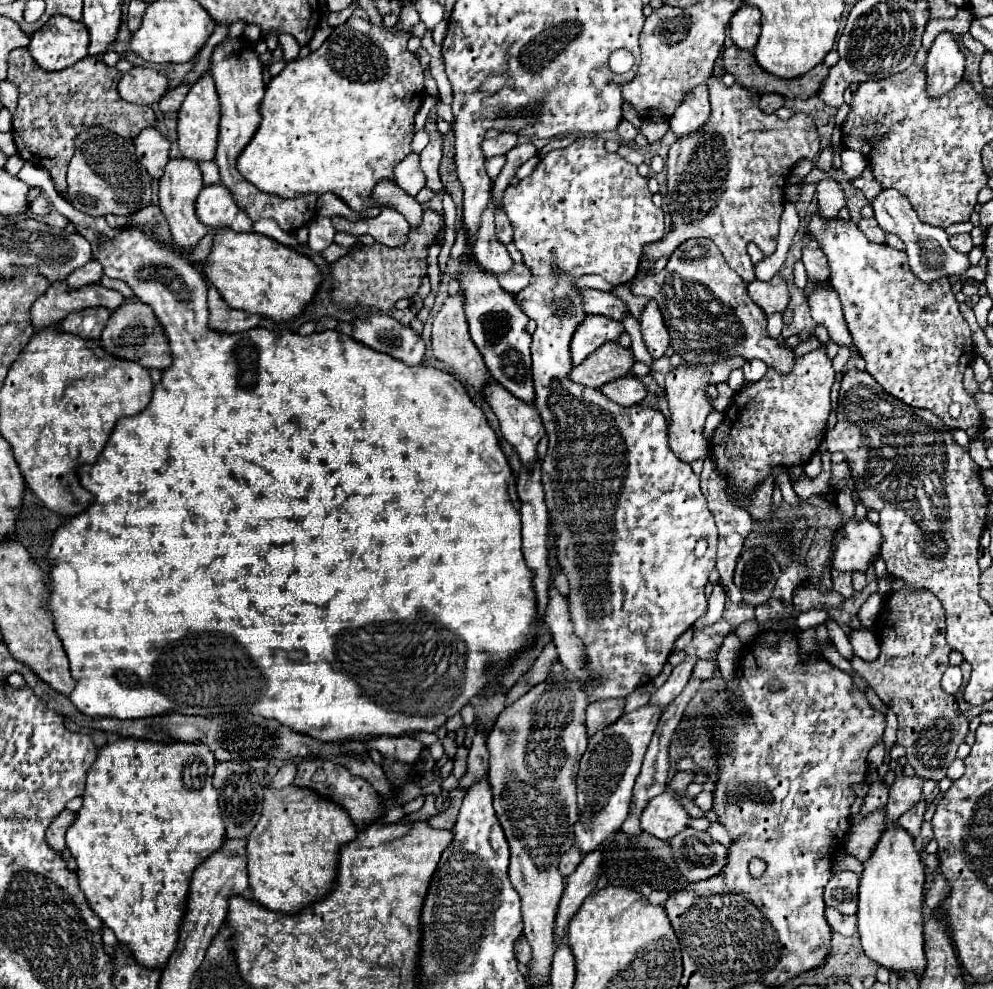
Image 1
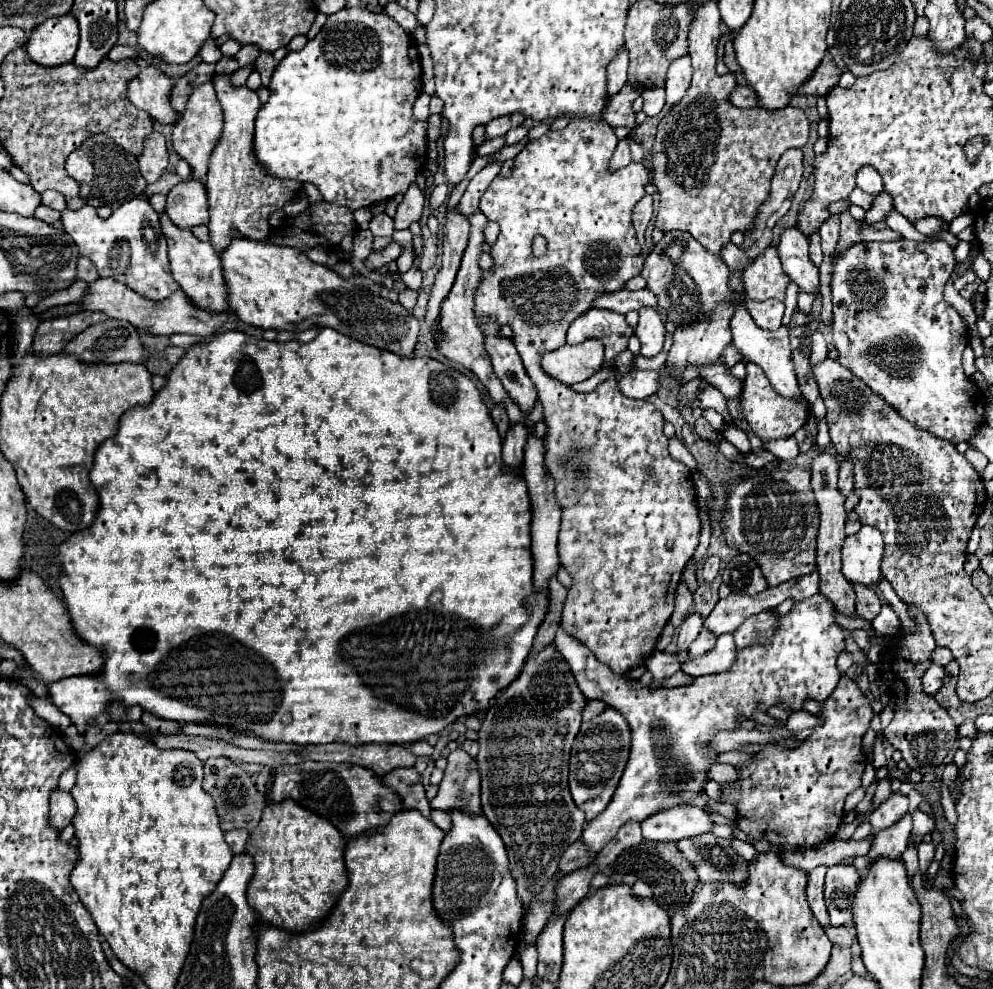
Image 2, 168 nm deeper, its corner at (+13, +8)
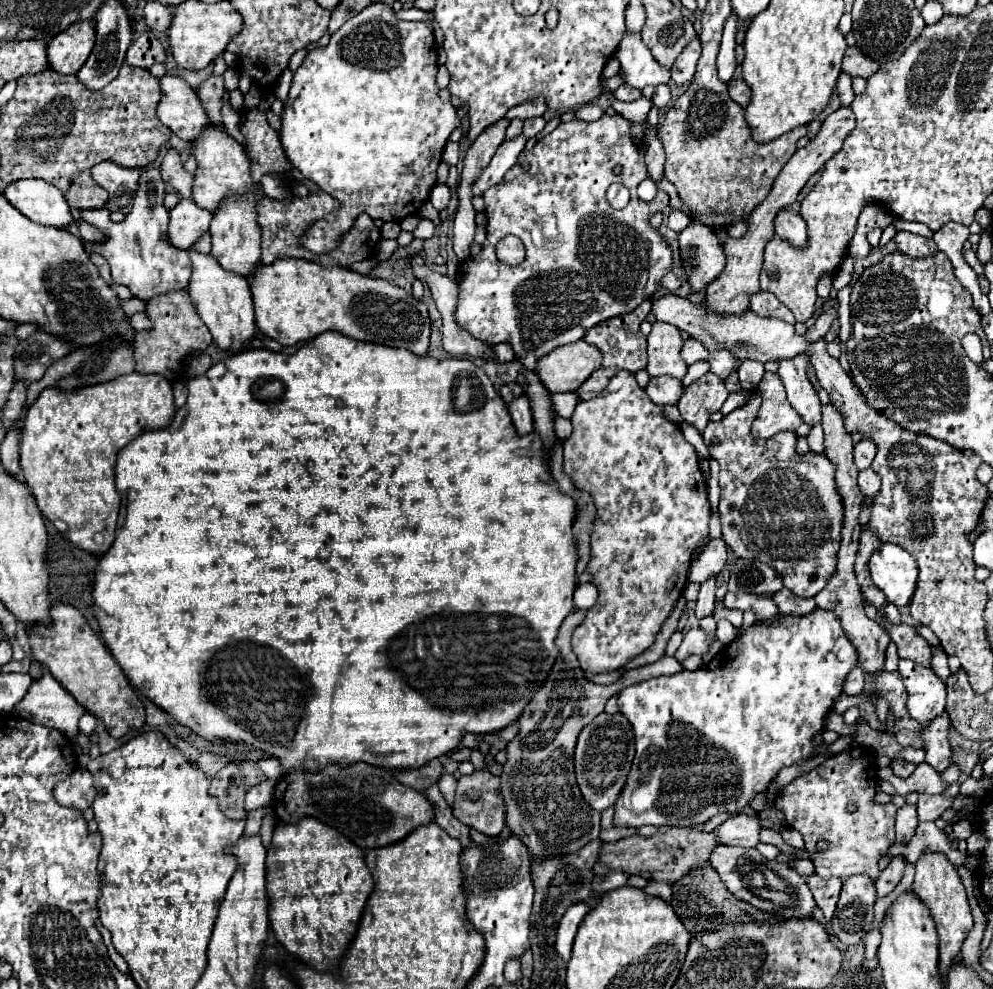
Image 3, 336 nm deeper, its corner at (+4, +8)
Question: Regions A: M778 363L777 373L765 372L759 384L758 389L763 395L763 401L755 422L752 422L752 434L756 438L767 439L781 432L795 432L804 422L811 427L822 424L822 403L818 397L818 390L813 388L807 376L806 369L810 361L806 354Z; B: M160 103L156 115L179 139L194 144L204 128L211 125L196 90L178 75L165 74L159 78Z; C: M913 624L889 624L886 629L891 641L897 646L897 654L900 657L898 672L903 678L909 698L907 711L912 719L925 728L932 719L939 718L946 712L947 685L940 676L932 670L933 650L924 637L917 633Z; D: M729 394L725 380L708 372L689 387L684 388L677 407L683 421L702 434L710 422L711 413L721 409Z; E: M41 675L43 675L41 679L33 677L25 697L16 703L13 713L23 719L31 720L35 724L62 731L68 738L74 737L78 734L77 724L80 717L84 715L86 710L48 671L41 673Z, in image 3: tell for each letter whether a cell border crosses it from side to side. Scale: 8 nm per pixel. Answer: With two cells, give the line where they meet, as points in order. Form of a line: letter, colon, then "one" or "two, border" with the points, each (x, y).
A: two, border (776, 373), (785, 389), (788, 403), (803, 422)
B: one
C: two, border (900, 659), (910, 658), (920, 665), (931, 669)
D: one
E: one

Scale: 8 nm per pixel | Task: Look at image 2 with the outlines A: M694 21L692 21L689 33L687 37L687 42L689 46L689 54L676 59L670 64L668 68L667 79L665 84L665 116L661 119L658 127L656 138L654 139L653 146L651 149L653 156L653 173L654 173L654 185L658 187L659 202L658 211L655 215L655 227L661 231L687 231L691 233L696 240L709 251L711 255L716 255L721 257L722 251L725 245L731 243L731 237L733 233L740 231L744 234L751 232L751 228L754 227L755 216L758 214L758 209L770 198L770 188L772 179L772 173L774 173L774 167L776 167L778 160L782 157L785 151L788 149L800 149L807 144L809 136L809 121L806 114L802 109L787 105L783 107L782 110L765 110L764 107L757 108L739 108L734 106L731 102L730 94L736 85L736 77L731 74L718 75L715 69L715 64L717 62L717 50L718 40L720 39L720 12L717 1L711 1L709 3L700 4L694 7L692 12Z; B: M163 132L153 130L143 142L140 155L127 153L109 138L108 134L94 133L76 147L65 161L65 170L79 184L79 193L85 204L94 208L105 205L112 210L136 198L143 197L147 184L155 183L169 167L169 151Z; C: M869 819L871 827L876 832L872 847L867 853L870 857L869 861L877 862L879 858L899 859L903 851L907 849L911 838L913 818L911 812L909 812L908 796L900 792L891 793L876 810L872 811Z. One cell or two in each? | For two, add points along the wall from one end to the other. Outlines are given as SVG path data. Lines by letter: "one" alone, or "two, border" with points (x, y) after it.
A: two, border (689, 54), (692, 67), (689, 87), (677, 103), (666, 109)
B: two, border (137, 156), (139, 172), (147, 183)
C: two, border (908, 812), (906, 811), (891, 825), (876, 832)

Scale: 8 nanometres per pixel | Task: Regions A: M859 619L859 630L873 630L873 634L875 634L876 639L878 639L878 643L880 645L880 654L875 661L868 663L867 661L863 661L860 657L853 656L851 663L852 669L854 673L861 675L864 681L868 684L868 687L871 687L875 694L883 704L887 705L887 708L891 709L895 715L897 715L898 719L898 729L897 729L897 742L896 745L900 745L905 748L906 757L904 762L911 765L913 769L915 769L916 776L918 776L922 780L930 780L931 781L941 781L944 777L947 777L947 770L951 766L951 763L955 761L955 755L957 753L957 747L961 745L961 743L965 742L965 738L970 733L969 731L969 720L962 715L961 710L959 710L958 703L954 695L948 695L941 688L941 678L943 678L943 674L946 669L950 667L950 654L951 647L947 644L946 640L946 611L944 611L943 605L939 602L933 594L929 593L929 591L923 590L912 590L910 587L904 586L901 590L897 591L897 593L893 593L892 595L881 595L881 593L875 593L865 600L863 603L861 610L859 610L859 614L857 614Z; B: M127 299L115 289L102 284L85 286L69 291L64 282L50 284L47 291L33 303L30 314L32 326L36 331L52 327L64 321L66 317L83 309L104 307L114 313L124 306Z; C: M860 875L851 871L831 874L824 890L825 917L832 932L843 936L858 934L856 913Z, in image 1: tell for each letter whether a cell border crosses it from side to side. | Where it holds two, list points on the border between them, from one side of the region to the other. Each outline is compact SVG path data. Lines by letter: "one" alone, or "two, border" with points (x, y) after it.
A: two, border (885, 597), (879, 614), (873, 630)
B: one
C: two, border (826, 906), (832, 906), (845, 914), (855, 916)

